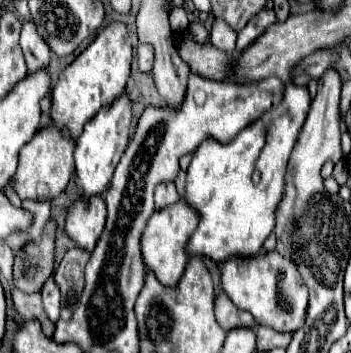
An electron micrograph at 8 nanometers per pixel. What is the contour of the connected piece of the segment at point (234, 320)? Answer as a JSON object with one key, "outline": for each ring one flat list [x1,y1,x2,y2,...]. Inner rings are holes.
{"outline":[[219,293,215,297,215,317,219,321,219,325,225,331,231,331,235,327,257,327,257,321,253,319,253,315,249,315,247,311,237,309,225,293]]}

